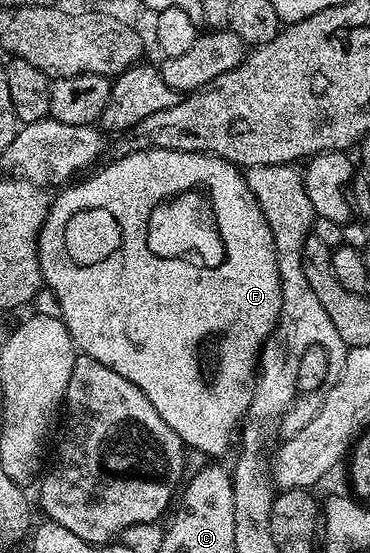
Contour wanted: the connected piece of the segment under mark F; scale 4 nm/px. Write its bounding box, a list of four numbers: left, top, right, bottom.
[37,148,280,458]

